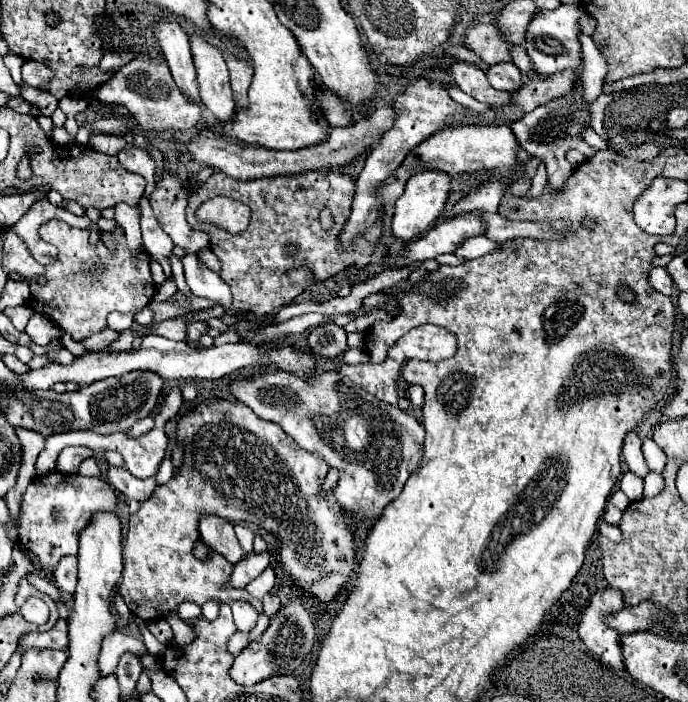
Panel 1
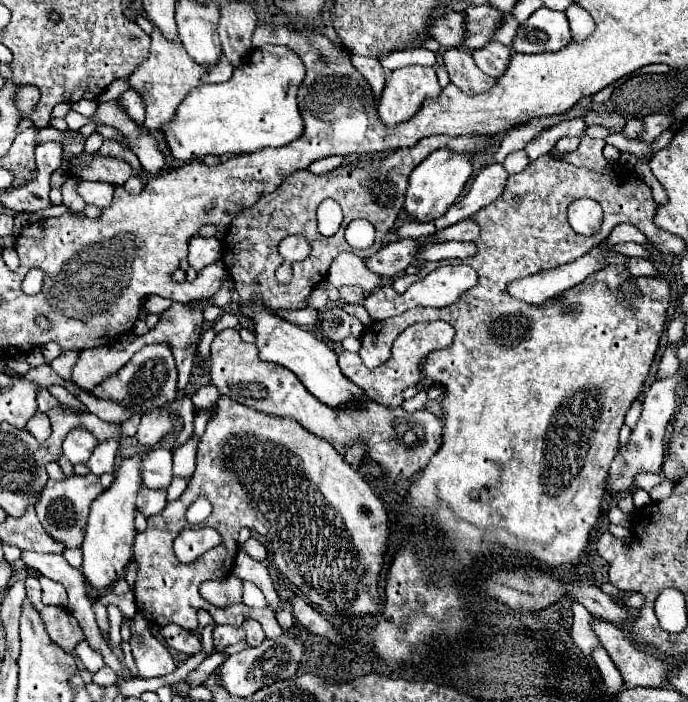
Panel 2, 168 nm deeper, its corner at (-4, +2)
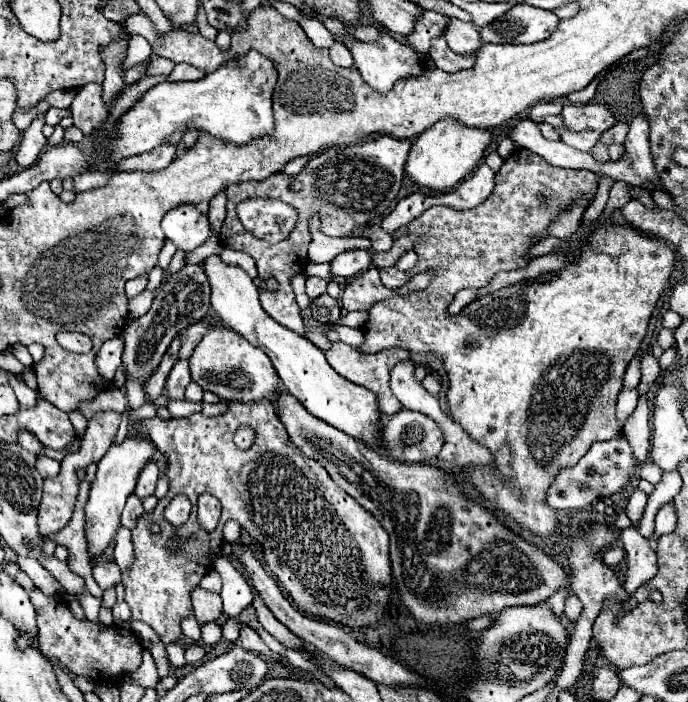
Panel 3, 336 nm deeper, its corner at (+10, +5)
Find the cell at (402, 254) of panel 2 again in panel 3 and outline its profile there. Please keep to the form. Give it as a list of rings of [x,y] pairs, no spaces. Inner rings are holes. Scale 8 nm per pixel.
[[[354,250],[354,252],[342,252],[330,262],[330,272],[340,278],[354,278],[360,272],[366,272],[372,266],[370,250]]]

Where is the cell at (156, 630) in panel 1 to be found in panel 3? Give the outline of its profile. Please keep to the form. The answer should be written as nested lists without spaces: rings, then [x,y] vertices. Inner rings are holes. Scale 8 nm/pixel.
[[[190,644],[190,646],[186,646],[186,660],[188,660],[188,664],[200,664],[202,662],[202,658],[204,658],[204,650],[202,650],[202,646],[198,646],[198,644]]]

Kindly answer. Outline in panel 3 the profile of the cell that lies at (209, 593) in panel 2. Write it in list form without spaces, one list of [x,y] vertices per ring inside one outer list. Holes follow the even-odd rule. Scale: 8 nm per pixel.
[[[194,588],[192,610],[194,610],[194,616],[200,626],[208,624],[208,622],[216,622],[222,614],[222,598],[220,598],[220,594],[212,594],[202,588]]]

